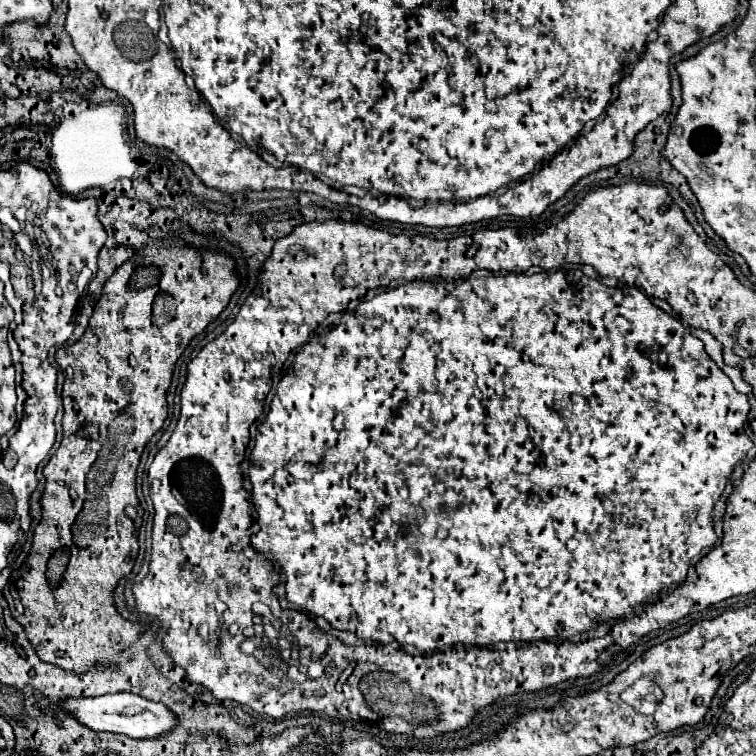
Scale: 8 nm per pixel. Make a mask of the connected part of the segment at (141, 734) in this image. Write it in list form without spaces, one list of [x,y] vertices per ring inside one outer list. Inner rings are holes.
[[[116,692],[116,694],[104,694],[98,698],[68,698],[64,704],[60,704],[66,712],[72,712],[82,724],[96,732],[116,732],[126,734],[130,738],[158,738],[168,732],[172,732],[178,726],[178,716],[164,704],[152,702],[148,698],[142,698],[132,692]]]

